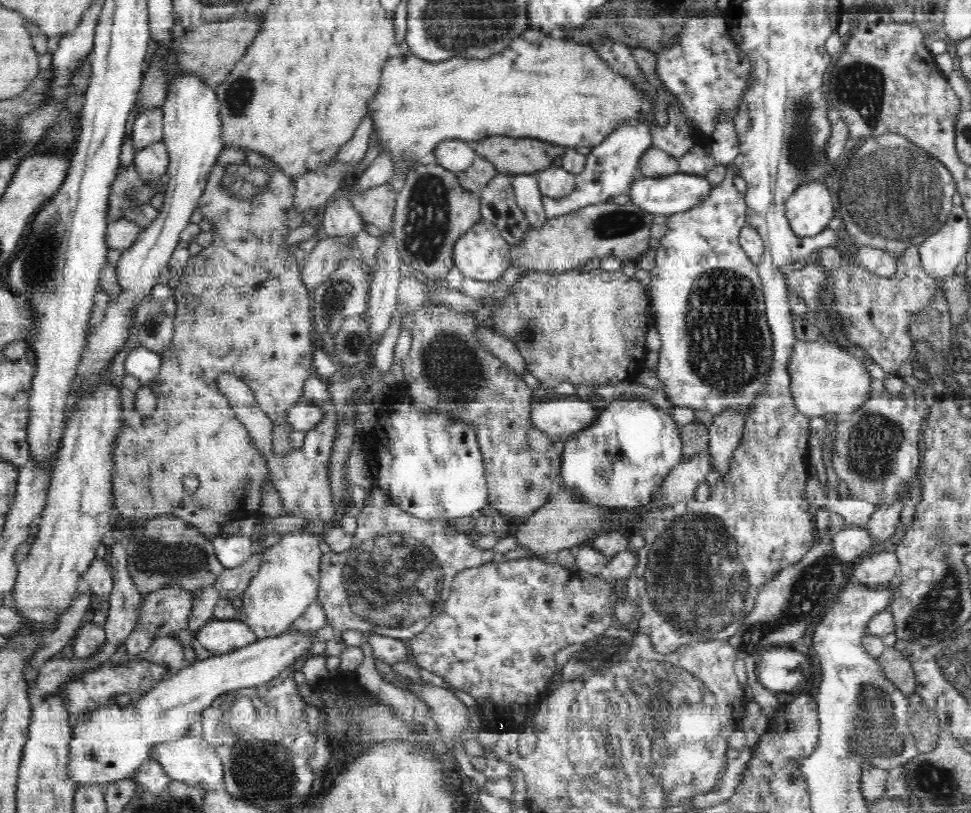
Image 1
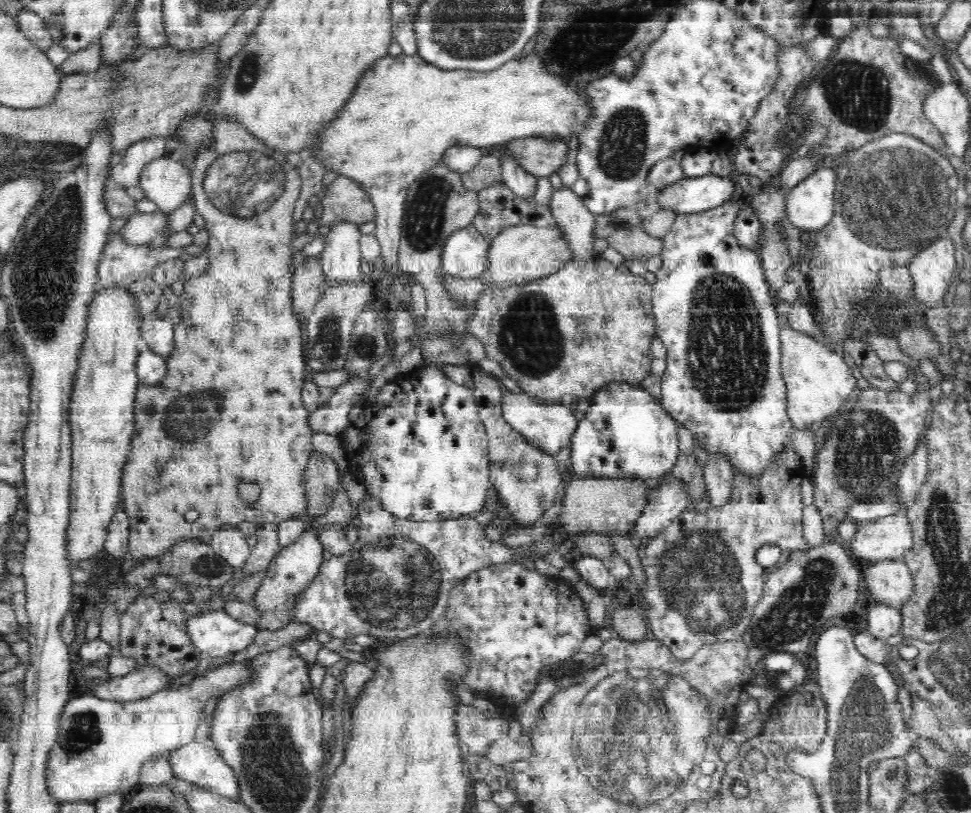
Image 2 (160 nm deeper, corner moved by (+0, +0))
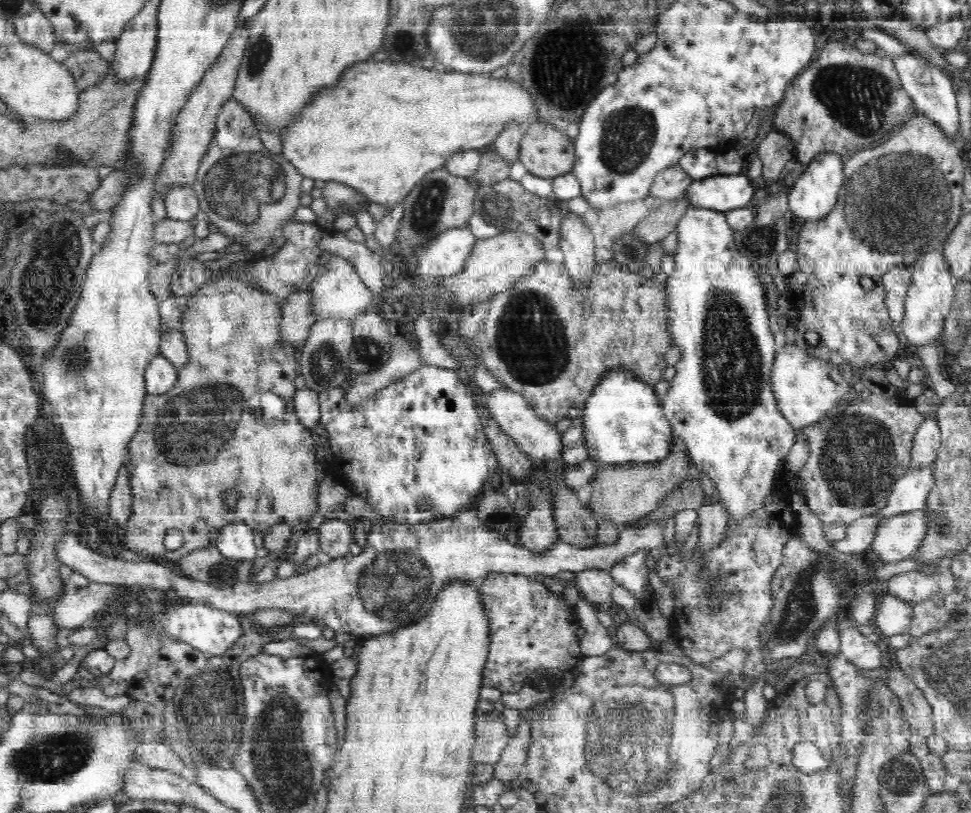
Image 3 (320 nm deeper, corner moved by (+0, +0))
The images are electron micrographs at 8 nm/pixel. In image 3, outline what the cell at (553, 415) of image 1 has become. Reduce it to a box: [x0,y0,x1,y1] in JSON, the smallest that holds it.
[484,389,562,460]

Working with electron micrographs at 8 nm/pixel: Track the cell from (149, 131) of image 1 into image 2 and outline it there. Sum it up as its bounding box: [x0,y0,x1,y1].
[110,136,168,191]

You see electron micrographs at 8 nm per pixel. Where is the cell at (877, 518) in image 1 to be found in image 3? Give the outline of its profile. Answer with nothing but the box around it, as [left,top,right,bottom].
[910,418,941,468]

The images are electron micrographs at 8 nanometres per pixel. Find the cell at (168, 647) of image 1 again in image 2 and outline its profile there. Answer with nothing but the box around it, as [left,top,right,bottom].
[81,666,170,702]

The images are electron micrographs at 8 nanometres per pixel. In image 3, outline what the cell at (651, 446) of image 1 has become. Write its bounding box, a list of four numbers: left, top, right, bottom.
[582,369,676,464]

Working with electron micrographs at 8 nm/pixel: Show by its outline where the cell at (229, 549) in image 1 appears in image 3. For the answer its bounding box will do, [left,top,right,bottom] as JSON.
[214,521,257,561]

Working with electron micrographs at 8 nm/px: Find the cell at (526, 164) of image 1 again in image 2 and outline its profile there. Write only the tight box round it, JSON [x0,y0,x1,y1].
[497,137,568,181]

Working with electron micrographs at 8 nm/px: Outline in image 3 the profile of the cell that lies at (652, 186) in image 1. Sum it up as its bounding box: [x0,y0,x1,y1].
[684,173,754,211]

